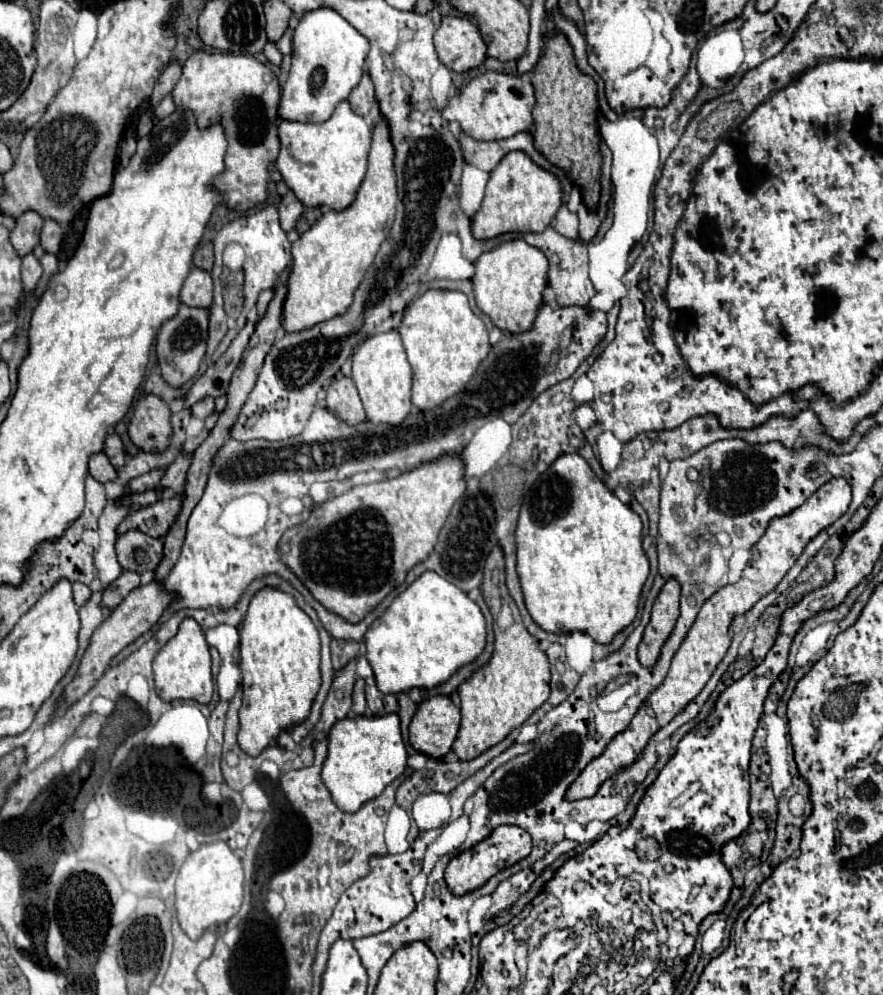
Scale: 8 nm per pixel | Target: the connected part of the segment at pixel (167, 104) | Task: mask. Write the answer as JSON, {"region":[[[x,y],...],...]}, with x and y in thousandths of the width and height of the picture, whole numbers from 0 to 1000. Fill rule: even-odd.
{"region":[[[188,95],[183,102],[181,102],[181,106],[174,110],[174,118],[179,118],[179,120],[186,120],[186,118],[190,118],[195,112],[197,112],[197,99],[195,99],[195,95]]]}

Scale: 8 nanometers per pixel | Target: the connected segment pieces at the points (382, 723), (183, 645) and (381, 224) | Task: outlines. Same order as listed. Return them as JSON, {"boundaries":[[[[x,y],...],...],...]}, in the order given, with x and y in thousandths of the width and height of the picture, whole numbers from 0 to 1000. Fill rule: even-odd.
{"boundaries":[[[[448,719],[433,721],[392,721],[374,735],[371,761],[365,771],[365,785],[376,805],[392,817],[405,815],[412,807],[426,803],[448,781],[460,775],[462,755]]],[[[208,622],[199,640],[195,640],[186,652],[174,662],[174,686],[177,696],[186,705],[217,703],[233,709],[240,703],[242,684],[240,684],[240,664],[238,652],[231,642],[231,634],[220,622]]],[[[430,118],[424,128],[421,150],[417,158],[417,174],[403,194],[401,204],[390,212],[367,214],[333,246],[328,276],[324,282],[324,301],[319,307],[319,331],[337,335],[367,325],[376,319],[390,317],[399,303],[401,292],[412,282],[437,232],[442,232],[448,214],[448,176],[446,176],[446,148],[442,134]]]]}

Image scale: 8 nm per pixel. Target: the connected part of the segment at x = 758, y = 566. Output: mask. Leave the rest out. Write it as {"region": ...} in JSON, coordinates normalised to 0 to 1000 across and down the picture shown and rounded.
{"region":[[[947,479],[947,481],[938,483],[938,485],[933,485],[920,499],[915,499],[915,504],[908,510],[904,510],[901,514],[897,514],[890,520],[877,522],[870,528],[870,534],[852,550],[852,554],[849,554],[852,556],[849,568],[843,572],[838,584],[831,586],[831,588],[818,590],[815,594],[811,594],[795,608],[786,628],[781,630],[781,634],[779,634],[779,638],[775,642],[775,646],[770,648],[768,656],[761,662],[761,668],[759,668],[759,674],[757,674],[752,686],[743,694],[738,694],[738,698],[729,705],[729,709],[725,711],[725,715],[716,723],[711,735],[698,739],[698,743],[693,743],[693,747],[686,751],[684,759],[680,759],[680,763],[673,763],[657,777],[657,781],[643,793],[641,803],[652,805],[652,803],[673,801],[684,785],[693,783],[695,779],[700,779],[707,773],[713,773],[720,767],[720,763],[729,757],[729,753],[732,753],[734,745],[738,743],[738,739],[745,733],[750,733],[752,729],[757,729],[768,717],[772,717],[777,713],[777,709],[800,690],[802,682],[806,680],[809,672],[820,662],[820,658],[822,658],[822,654],[827,650],[827,644],[829,644],[829,638],[831,638],[831,634],[829,634],[831,620],[847,616],[865,598],[870,598],[872,594],[879,592],[883,582],[904,564],[904,560],[908,558],[911,550],[929,534],[933,534],[938,528],[949,524],[960,514],[963,502],[965,502],[965,491],[963,491],[960,483]]]}

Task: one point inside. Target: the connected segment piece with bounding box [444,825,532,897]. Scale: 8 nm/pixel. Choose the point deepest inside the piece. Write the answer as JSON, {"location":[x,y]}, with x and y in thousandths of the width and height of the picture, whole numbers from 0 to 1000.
{"location":[574,849]}

